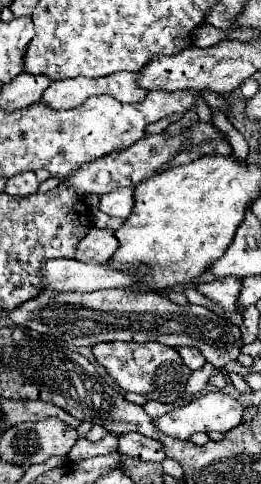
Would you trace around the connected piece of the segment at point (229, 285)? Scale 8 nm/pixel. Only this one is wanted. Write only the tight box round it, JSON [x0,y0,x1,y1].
[197,277,243,325]

